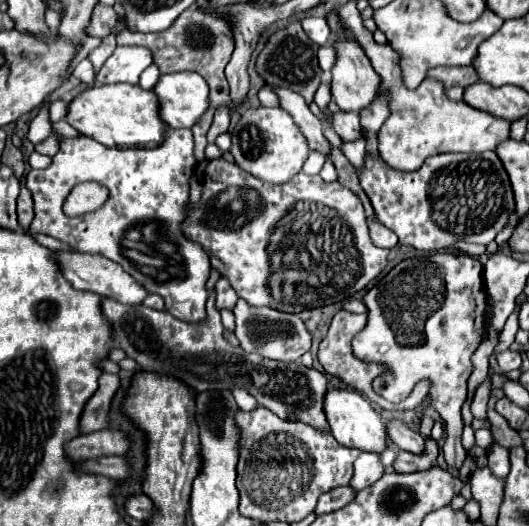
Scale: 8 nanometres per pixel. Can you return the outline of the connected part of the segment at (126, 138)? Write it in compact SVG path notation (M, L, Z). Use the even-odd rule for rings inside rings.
M114 83L114 85L94 85L80 95L76 95L68 105L66 121L86 137L96 139L106 147L152 147L164 137L166 125L156 113L156 95L144 91L138 85Z

